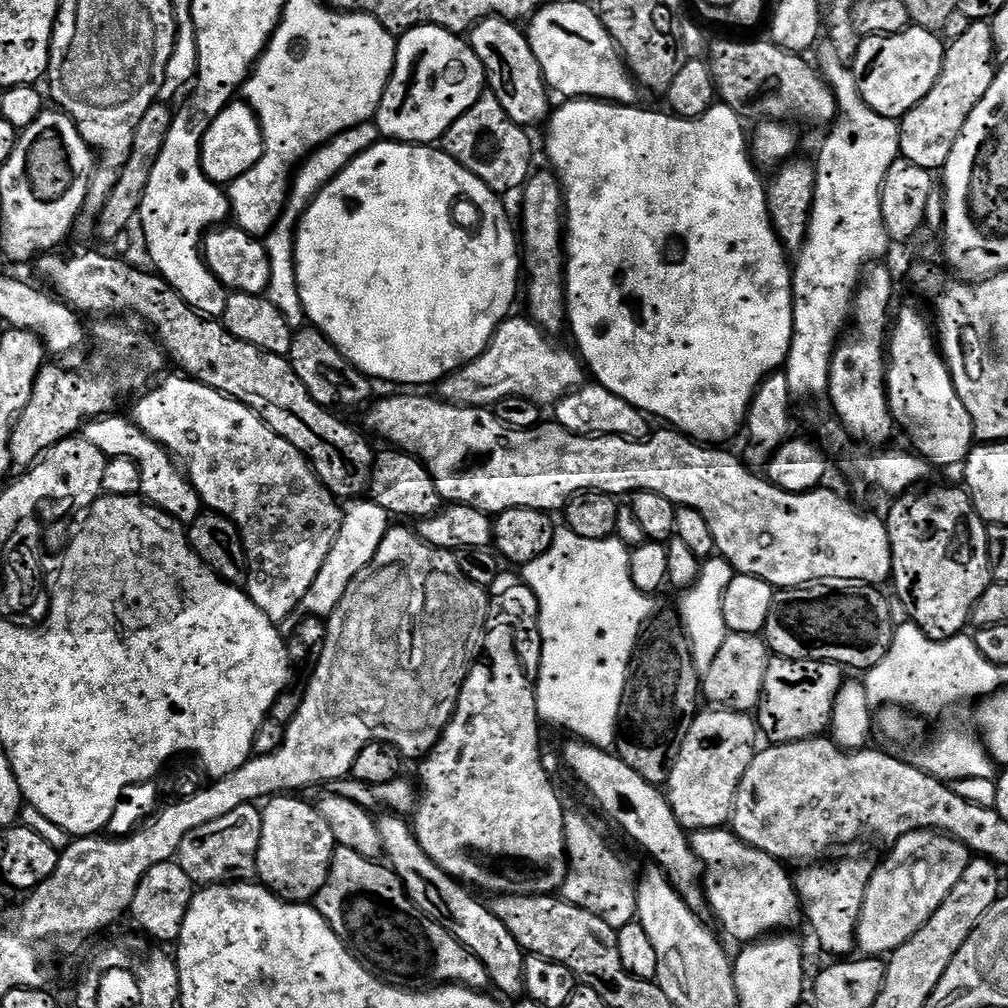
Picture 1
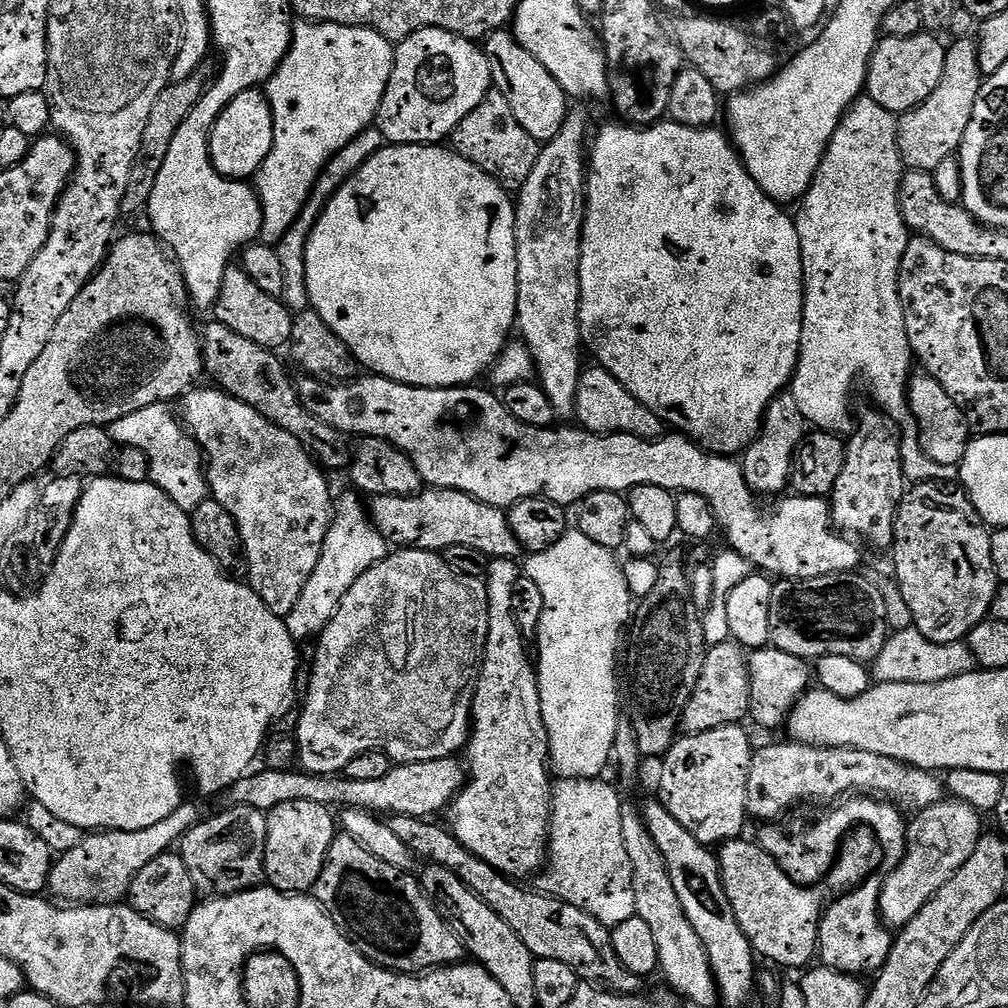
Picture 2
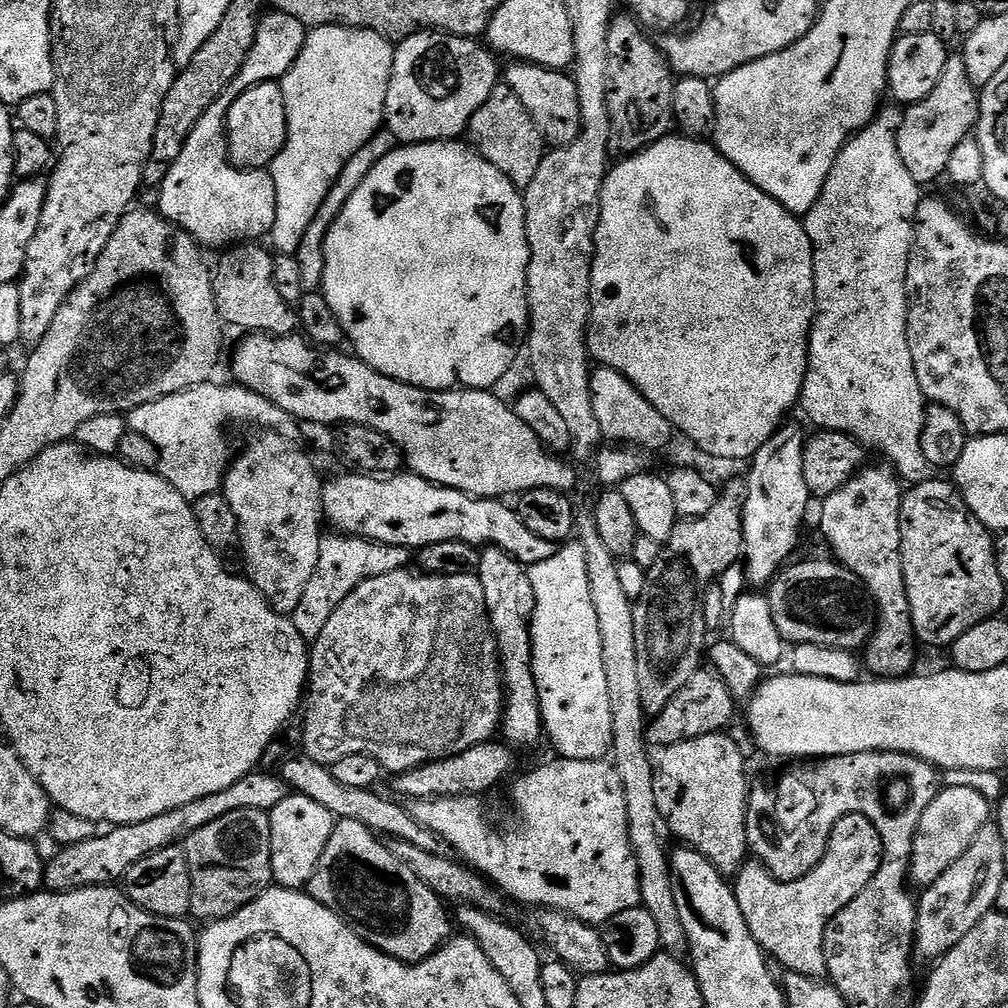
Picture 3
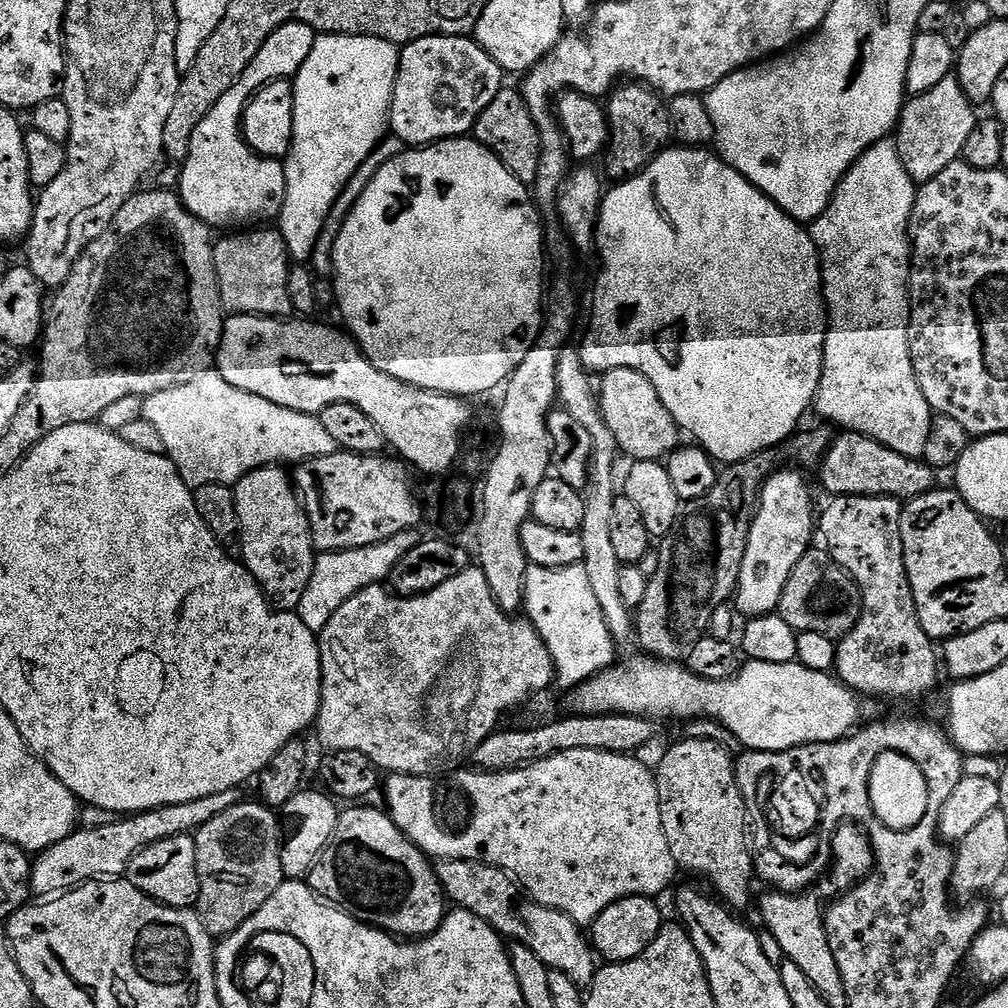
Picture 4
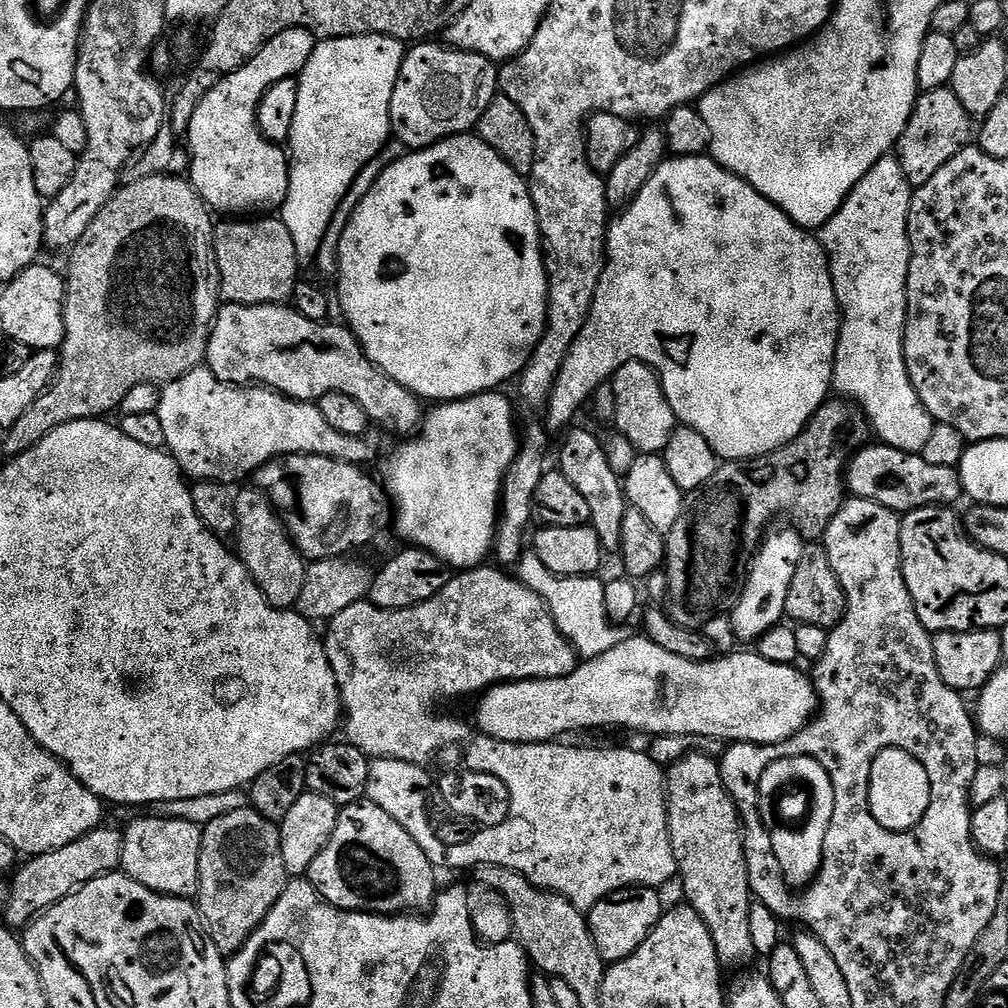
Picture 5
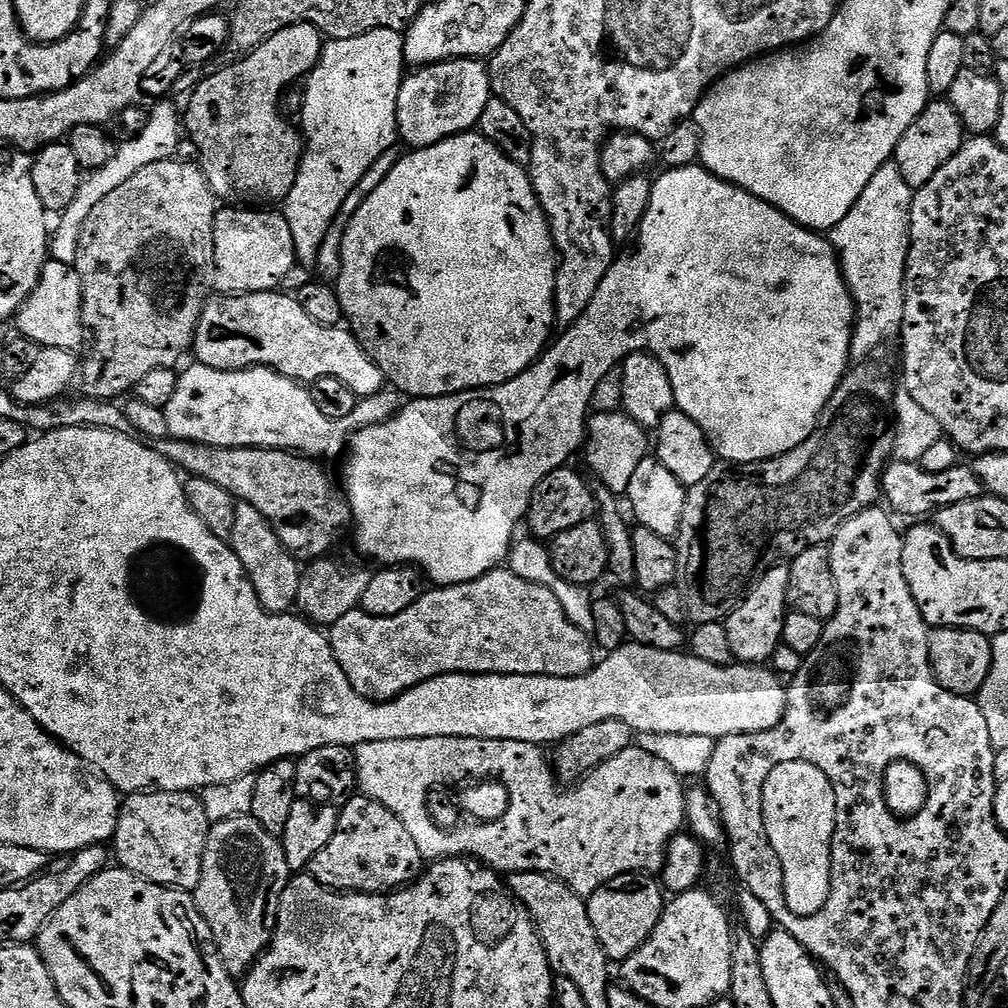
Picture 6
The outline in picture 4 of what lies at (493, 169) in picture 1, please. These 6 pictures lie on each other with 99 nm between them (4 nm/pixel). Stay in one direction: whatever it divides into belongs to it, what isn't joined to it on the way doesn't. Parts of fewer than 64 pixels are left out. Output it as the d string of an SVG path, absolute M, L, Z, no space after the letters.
M505 86L482 110L482 114L476 119L474 138L482 146L486 146L522 183L529 186L535 185L538 174L538 162L540 161L540 131L526 106L523 95L516 92L511 86Z

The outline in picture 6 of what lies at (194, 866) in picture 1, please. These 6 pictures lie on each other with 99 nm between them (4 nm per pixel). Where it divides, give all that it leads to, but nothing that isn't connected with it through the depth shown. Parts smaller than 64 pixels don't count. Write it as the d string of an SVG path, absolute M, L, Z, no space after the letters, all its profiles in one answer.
M237 814L234 818L218 821L209 827L206 850L202 858L202 874L198 886L194 889L194 899L197 910L212 931L216 950L220 953L220 960L229 976L243 977L272 943L272 936L276 933L276 915L280 909L280 899L289 879L283 843L264 830L251 814Z

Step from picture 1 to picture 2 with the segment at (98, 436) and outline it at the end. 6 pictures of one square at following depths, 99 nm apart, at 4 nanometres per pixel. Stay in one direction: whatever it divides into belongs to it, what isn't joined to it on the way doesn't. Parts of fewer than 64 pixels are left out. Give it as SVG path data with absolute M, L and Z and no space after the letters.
M155 404L154 406L146 406L134 414L126 414L126 418L118 418L118 422L111 424L110 435L117 445L140 450L148 459L151 483L157 484L179 508L190 514L203 500L209 499L210 496L206 464L195 439L181 427L178 423L177 413L175 416L170 409L168 404Z

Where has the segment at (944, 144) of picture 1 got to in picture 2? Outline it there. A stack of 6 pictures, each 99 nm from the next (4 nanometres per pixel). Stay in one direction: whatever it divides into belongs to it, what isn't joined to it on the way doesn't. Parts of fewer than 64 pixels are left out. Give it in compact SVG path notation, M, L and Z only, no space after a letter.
M953 39L951 43L944 54L942 82L938 82L926 102L903 113L896 126L900 159L909 169L918 172L932 173L946 158L956 156L960 143L966 138L966 126L970 126L970 118L974 118L974 102L978 102L982 83L976 41Z

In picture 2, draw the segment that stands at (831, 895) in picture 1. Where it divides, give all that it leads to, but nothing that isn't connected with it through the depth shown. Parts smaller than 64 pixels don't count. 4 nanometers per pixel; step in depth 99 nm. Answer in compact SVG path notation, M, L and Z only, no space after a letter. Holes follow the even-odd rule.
M867 794L857 795L855 798L848 798L843 801L832 813L828 820L820 820L816 824L813 832L808 832L805 836L787 836L780 826L764 826L758 837L758 843L774 862L784 871L795 884L812 886L821 879L822 870L827 869L834 859L834 844L832 848L832 836L843 838L857 826L867 826L875 832L882 842L888 840L903 841L906 836L906 816L895 804L888 803L887 800L873 798ZM874 875L853 892L833 899L825 907L818 930L818 960L823 967L833 968L857 978L868 978L880 971L880 967L890 954L894 939L893 933L880 915L882 889L883 879L879 875Z

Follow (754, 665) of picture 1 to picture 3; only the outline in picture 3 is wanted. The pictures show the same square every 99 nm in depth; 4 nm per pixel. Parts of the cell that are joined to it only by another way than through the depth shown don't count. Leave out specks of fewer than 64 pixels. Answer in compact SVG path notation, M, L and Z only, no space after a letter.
M701 670L647 725L646 739L653 749L663 750L678 746L678 742L690 742L706 734L724 732L737 719L736 707L738 701L728 689L728 683L714 670Z

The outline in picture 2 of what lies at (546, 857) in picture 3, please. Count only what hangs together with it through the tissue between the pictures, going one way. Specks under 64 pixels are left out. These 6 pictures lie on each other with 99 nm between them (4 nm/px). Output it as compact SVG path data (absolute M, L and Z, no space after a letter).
M604 778L555 781L546 845L546 867L539 877L538 888L549 896L555 896L557 900L564 900L570 906L578 906L578 910L590 914L611 930L636 915L636 895L630 858L622 842L622 797L606 781Z

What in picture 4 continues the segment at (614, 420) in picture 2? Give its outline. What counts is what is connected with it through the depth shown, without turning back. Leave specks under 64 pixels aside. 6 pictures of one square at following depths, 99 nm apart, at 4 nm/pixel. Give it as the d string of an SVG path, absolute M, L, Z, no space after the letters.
M615 368L603 373L598 384L600 415L606 426L610 426L610 434L614 434L616 447L621 453L632 456L633 461L663 461L672 455L682 444L680 427L674 422L670 410L662 406L662 398L658 398L658 390L638 370Z

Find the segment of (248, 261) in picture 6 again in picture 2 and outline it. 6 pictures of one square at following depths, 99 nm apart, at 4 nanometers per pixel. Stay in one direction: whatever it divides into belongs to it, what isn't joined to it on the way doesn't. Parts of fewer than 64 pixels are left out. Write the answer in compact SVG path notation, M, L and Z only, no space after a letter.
M229 266L226 270L214 315L215 323L226 326L234 330L234 334L242 334L242 338L269 350L283 349L290 338L293 313L288 305L283 299L262 294L262 290L250 282L250 274L246 274L240 266Z

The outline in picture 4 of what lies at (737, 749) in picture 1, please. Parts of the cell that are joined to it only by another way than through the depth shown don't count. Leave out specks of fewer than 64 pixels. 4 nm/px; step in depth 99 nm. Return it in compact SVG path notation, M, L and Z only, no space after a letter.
M689 738L682 740L681 744L674 745L673 748L661 758L660 765L655 765L654 768L656 784L658 785L658 802L662 810L662 830L666 830L666 842L670 846L670 854L674 854L674 862L676 863L677 869L684 871L685 868L686 871L693 872L696 876L701 876L701 878L709 884L707 887L711 889L728 908L740 910L738 908L746 907L752 900L752 880L754 881L754 877L756 876L756 861L754 859L754 848L750 843L750 832L748 836L748 823L750 823L748 807L742 798L742 790L738 790L738 786L736 785L736 762L733 753L727 752L723 744L719 744L719 742L714 740Z

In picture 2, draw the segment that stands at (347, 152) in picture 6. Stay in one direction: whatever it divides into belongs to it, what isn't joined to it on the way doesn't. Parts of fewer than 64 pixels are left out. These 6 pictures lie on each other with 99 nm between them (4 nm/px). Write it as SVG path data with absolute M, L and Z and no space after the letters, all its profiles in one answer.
M300 22L293 27L292 45L278 70L266 82L270 110L273 112L273 148L263 169L254 177L256 197L261 200L262 220L259 239L273 246L284 237L283 229L270 229L274 222L296 220L302 206L312 193L312 186L320 179L320 172L338 148L354 142L358 134L373 127L386 86L390 82L393 41L382 38L372 28L355 28L341 24Z

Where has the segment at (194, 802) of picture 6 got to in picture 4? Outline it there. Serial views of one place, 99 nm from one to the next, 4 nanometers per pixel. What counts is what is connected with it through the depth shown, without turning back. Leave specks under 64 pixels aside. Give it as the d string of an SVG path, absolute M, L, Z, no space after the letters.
M191 835L175 836L174 838L162 838L162 842L154 842L146 846L132 861L126 873L126 879L130 881L142 894L146 894L151 900L157 900L171 908L195 909L200 902L200 883L196 873L196 841Z

